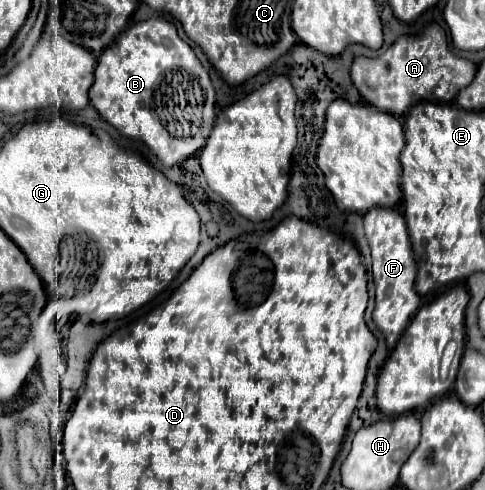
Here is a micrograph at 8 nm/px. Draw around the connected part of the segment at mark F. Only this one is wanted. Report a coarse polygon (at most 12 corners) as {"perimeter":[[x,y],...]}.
{"perimeter":[[395,208],[365,214],[389,348],[417,312],[415,258]]}

